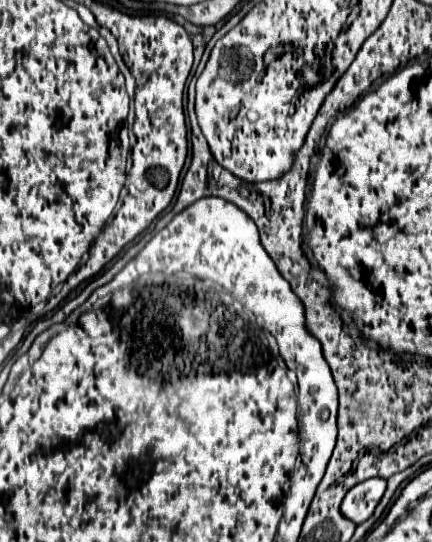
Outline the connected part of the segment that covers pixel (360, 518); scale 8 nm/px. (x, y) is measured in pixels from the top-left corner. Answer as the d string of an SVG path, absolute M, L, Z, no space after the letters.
M372 477L354 485L342 499L340 513L356 525L364 523L374 513L378 501L382 499L384 487L386 487L386 479L380 477Z

